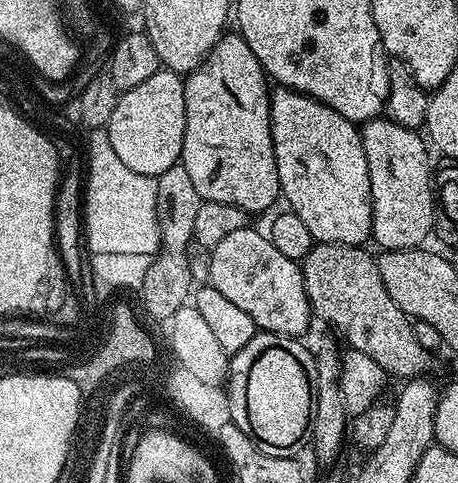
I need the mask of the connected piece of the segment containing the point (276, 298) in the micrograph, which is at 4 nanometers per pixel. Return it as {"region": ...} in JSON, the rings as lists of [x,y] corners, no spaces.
{"region":[[[254,228],[229,232],[221,244],[210,251],[211,278],[209,284],[226,296],[231,303],[249,312],[260,331],[268,334],[284,334],[287,338],[299,338],[313,322],[311,305],[303,283],[303,267],[299,262],[281,256],[273,248],[266,233],[258,234]]]}

